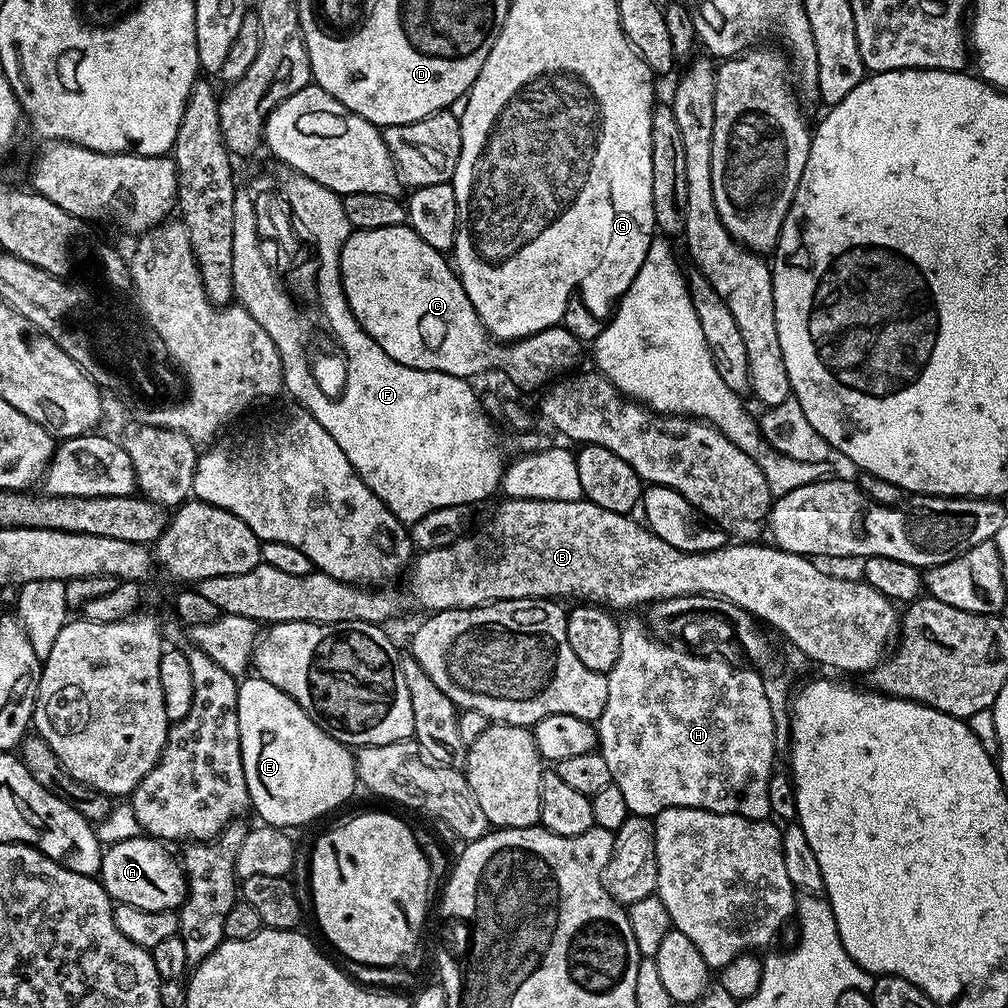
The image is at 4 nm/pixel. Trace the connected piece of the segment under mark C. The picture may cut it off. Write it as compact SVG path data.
M407 223L386 226L382 230L353 231L346 246L342 246L340 277L348 308L362 330L374 338L374 342L378 342L378 346L382 346L382 350L394 358L394 362L402 362L402 366L465 378L473 378L479 372L488 372L491 368L501 368L514 387L519 390L537 390L571 373L580 360L582 342L563 326L547 328L525 340L505 344L493 340L482 326L470 298L466 298L466 290L449 257L434 250L434 246L422 242L422 238L418 238L418 234L414 234Z

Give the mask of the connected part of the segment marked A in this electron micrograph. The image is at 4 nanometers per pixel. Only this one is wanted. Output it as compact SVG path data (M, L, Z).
M147 834L135 836L126 842L107 845L100 857L98 879L110 899L116 904L138 906L138 910L171 912L179 909L180 905L184 903L184 895L188 893L188 880L184 876L181 861L177 857L175 860L164 848L167 847L161 841Z

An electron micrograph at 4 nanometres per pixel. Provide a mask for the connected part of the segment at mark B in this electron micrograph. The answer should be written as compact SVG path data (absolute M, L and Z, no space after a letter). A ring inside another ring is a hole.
M504 498L501 501L477 532L469 531L450 546L420 552L411 561L406 572L408 592L418 607L425 608L425 613L477 608L496 600L564 598L560 596L584 596L580 598L612 610L632 608L635 604L648 606L657 600L679 596L714 596L717 601L738 606L757 621L777 628L793 644L791 647L811 663L813 660L840 672L861 674L885 659L897 635L897 605L874 590L874 586L860 578L843 580L840 576L831 576L816 565L819 563L815 559L787 552L771 543L729 542L713 552L683 552L670 546L670 542L662 542L662 538L654 535L639 519L631 520L633 517L623 512L602 510L602 506L589 500Z

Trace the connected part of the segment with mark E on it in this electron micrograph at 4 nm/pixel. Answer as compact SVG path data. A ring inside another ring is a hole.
M255 674L241 679L238 684L238 734L250 808L264 819L261 821L265 825L293 830L299 824L308 824L342 807L358 788L353 749L321 730L290 694Z

